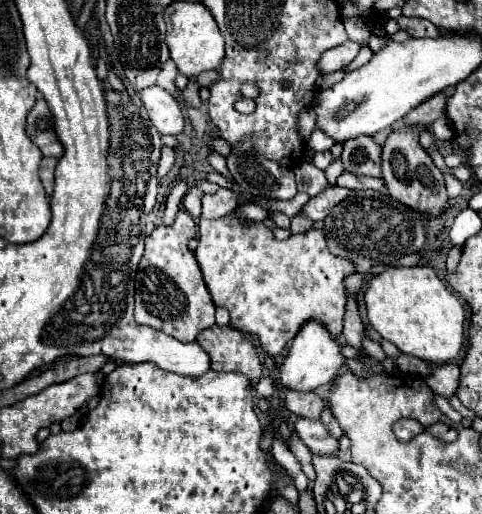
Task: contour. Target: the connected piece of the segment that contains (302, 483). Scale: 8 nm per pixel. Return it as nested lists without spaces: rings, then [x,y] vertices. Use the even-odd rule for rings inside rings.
[[[274,437],[274,447],[272,447],[272,455],[274,459],[290,473],[290,477],[294,479],[298,491],[302,493],[306,487],[308,487],[308,477],[304,475],[302,471],[302,465],[300,461],[294,457],[294,453],[284,445],[284,441],[280,441],[278,437]]]

